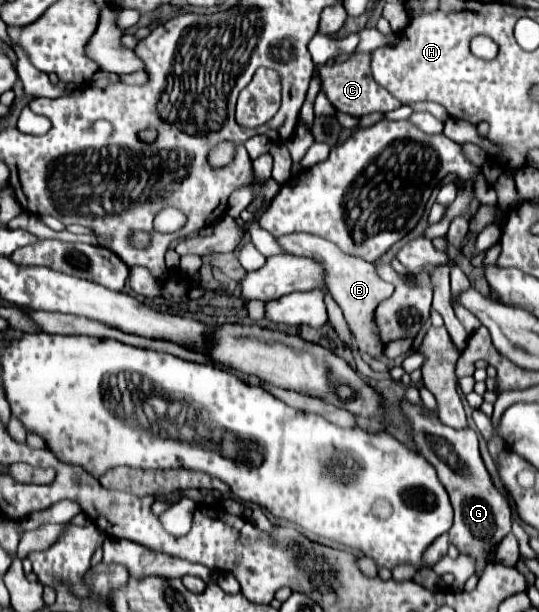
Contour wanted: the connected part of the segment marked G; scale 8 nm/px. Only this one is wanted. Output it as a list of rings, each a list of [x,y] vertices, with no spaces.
[[[411,402],[401,404],[401,412],[411,424],[411,440],[417,452],[437,470],[439,482],[445,486],[451,506],[455,510],[455,520],[449,530],[449,540],[459,548],[461,554],[471,554],[477,558],[477,570],[485,568],[485,552],[493,550],[511,532],[511,510],[501,492],[493,486],[485,464],[479,456],[479,438],[471,428],[455,430],[445,426],[433,410],[415,406]]]

